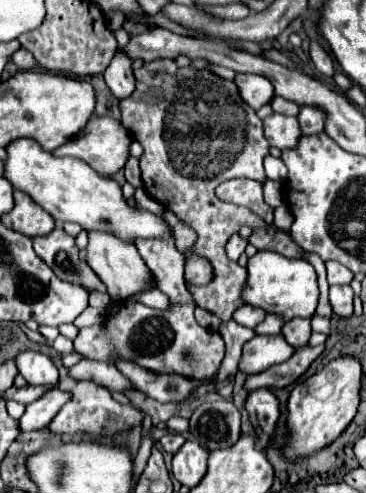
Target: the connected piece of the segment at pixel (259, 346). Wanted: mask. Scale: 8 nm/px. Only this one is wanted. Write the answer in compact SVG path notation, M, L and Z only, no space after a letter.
M254 336L244 344L238 370L244 374L260 374L262 370L280 364L292 356L294 348L278 336Z

